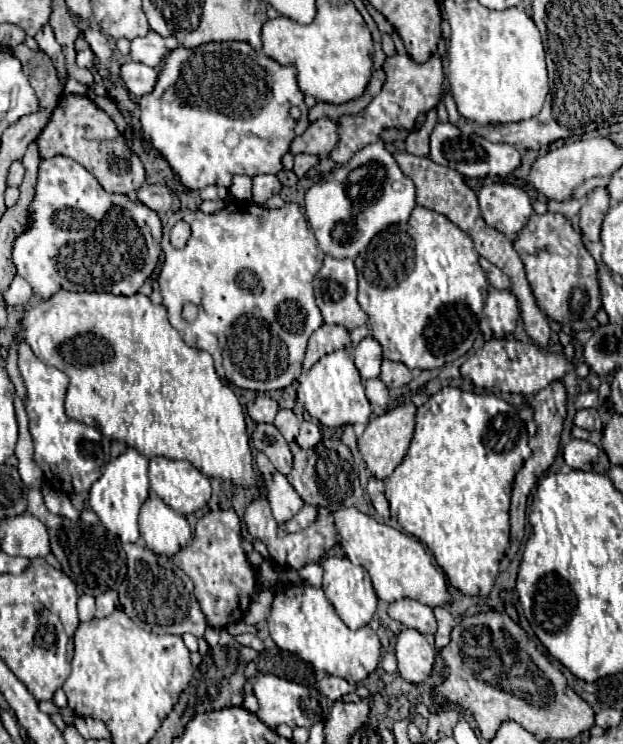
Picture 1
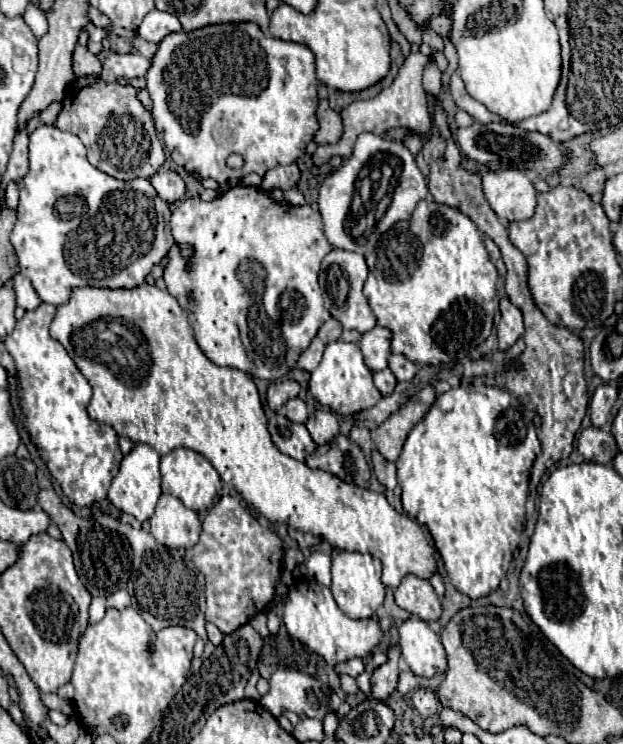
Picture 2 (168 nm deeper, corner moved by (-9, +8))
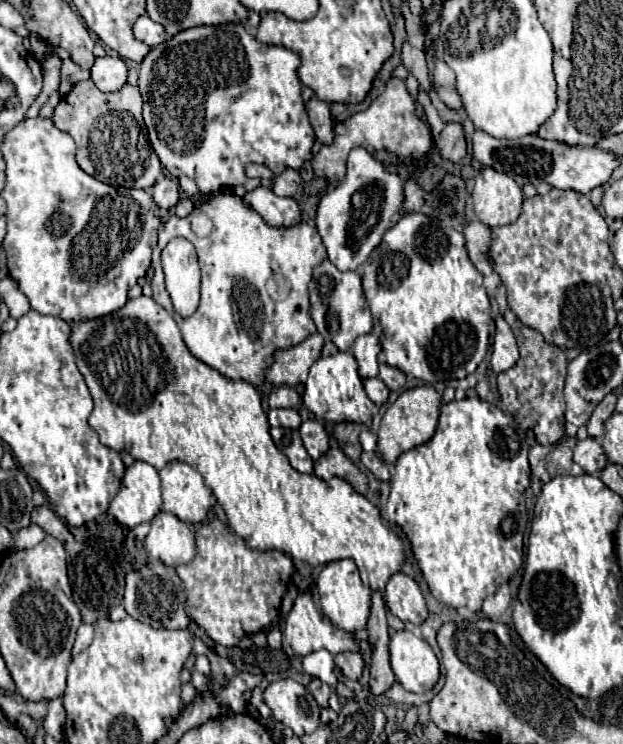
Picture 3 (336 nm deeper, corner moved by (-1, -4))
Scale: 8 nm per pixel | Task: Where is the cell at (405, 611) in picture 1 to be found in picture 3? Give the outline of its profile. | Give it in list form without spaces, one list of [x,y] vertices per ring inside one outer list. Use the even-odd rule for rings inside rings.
[[[396,572],[390,576],[386,588],[386,606],[398,616],[402,622],[422,624],[428,618],[426,600],[416,584],[416,580],[404,572]]]

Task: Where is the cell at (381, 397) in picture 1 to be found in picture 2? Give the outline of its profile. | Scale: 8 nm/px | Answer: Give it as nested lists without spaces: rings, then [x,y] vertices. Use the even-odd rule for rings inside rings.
[[[386,368],[386,370],[380,370],[380,372],[374,372],[374,384],[376,388],[380,390],[380,394],[392,394],[394,392],[394,386],[396,386],[396,378],[394,374]]]

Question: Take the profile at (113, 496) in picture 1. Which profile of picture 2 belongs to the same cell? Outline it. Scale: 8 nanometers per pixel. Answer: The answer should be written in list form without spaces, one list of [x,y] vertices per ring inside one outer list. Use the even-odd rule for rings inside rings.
[[[136,444],[120,462],[118,474],[112,478],[108,500],[122,512],[132,514],[138,522],[146,522],[154,514],[156,500],[160,496],[160,454],[146,444]]]

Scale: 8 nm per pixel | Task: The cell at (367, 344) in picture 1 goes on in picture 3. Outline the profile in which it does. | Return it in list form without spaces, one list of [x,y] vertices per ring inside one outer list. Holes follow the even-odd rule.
[[[364,334],[358,336],[354,346],[352,346],[352,354],[358,362],[358,374],[362,380],[378,376],[378,354],[380,354],[380,340],[376,338],[376,334]]]

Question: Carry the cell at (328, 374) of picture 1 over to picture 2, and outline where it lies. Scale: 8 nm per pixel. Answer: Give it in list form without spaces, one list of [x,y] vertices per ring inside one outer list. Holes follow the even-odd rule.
[[[332,342],[326,346],[322,362],[312,372],[308,390],[322,406],[328,406],[332,412],[342,416],[352,416],[368,410],[382,398],[382,394],[372,384],[372,372],[366,368],[358,344],[350,342]]]

